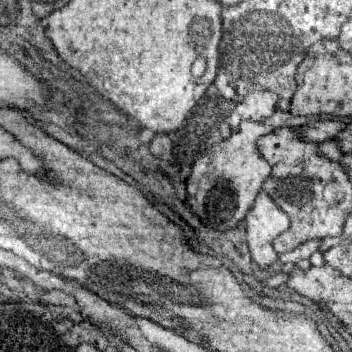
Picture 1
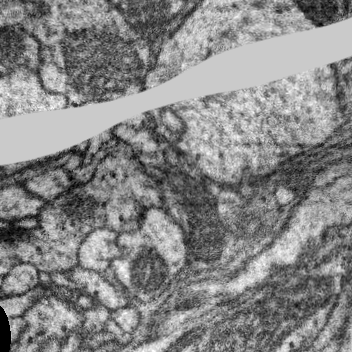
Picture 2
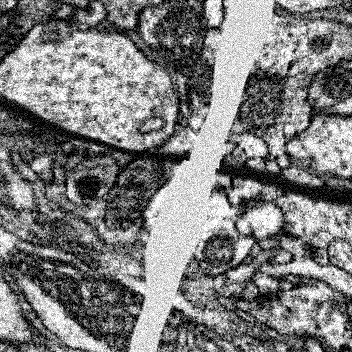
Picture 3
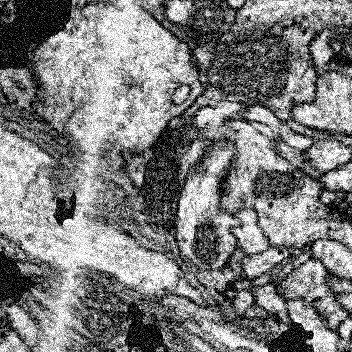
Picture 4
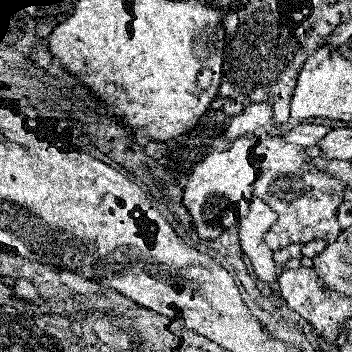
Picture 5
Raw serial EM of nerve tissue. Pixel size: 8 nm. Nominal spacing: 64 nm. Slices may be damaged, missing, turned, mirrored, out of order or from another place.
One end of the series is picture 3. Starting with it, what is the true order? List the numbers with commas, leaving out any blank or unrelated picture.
3, 2, 4, 5, 1

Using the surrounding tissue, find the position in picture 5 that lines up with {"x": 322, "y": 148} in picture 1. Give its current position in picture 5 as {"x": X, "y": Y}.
{"x": 319, "y": 149}

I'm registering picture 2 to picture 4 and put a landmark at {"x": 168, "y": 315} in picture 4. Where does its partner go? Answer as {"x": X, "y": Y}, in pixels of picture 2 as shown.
{"x": 187, "y": 336}

